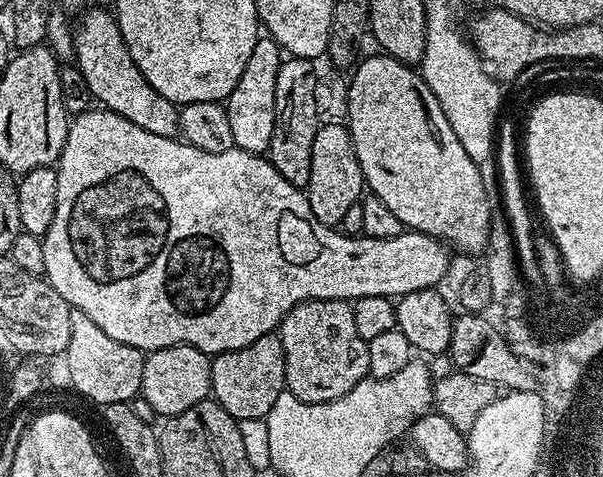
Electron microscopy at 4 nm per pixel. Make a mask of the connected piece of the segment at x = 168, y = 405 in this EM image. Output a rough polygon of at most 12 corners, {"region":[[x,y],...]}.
{"region":[[175,344],[145,355],[140,396],[157,417],[209,399],[209,353]]}

